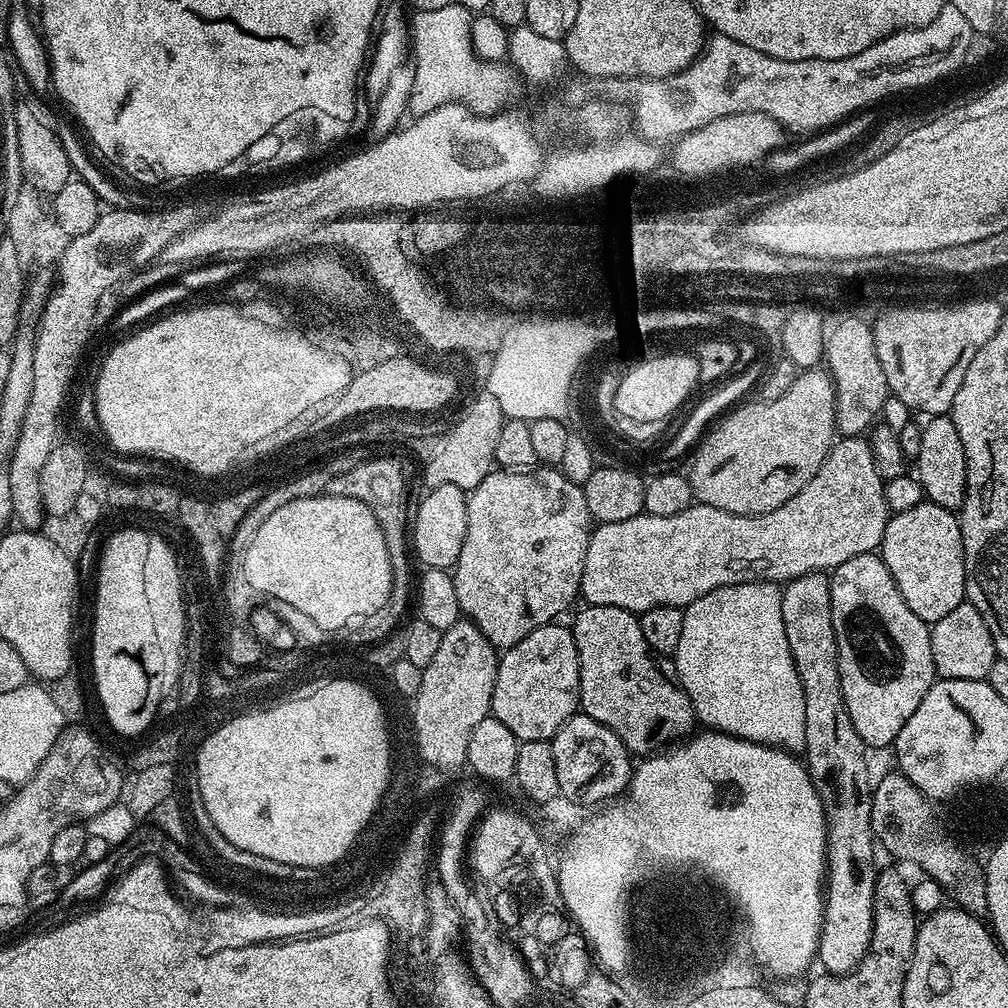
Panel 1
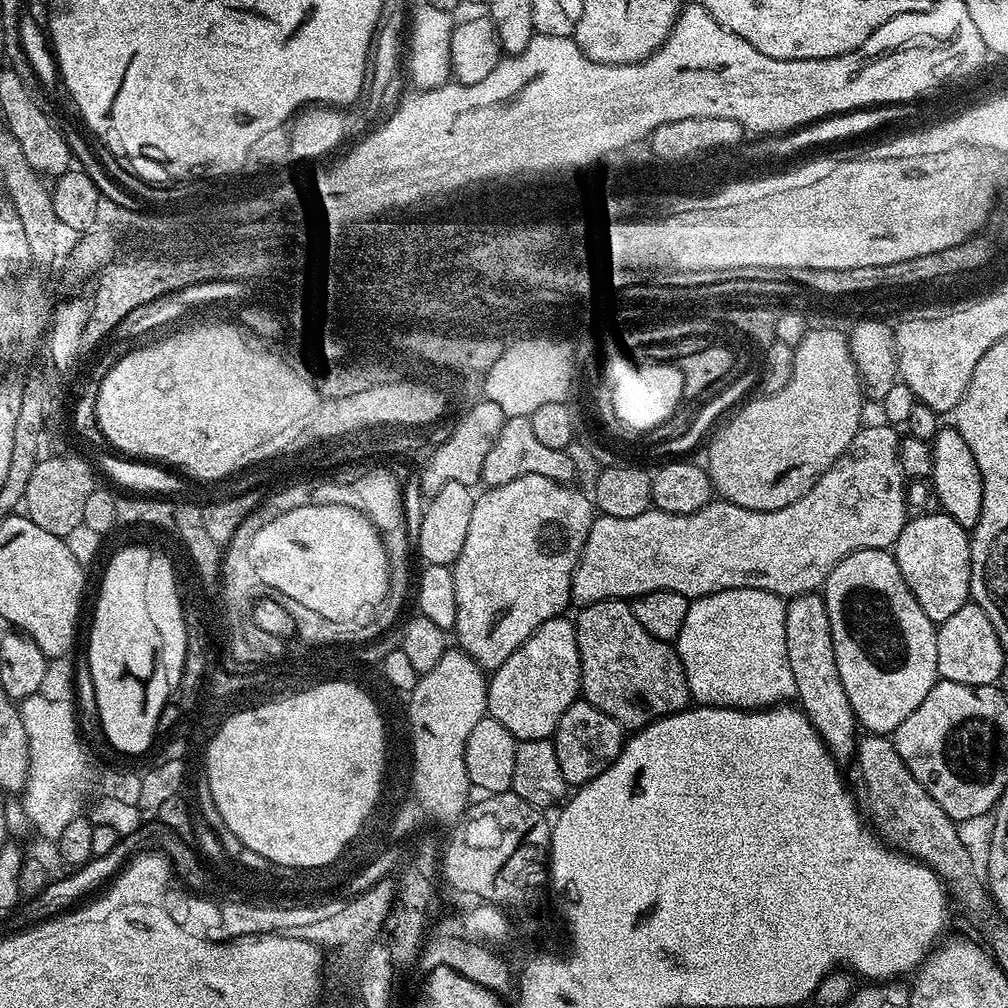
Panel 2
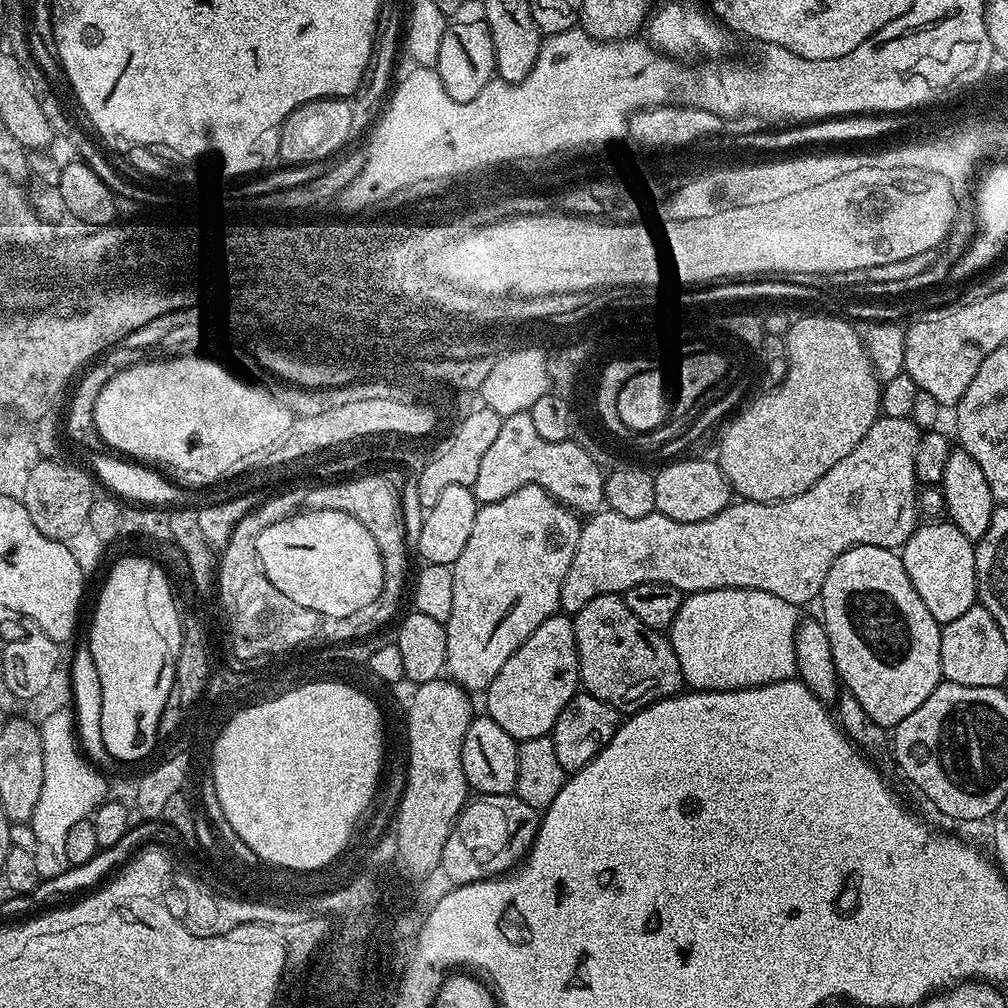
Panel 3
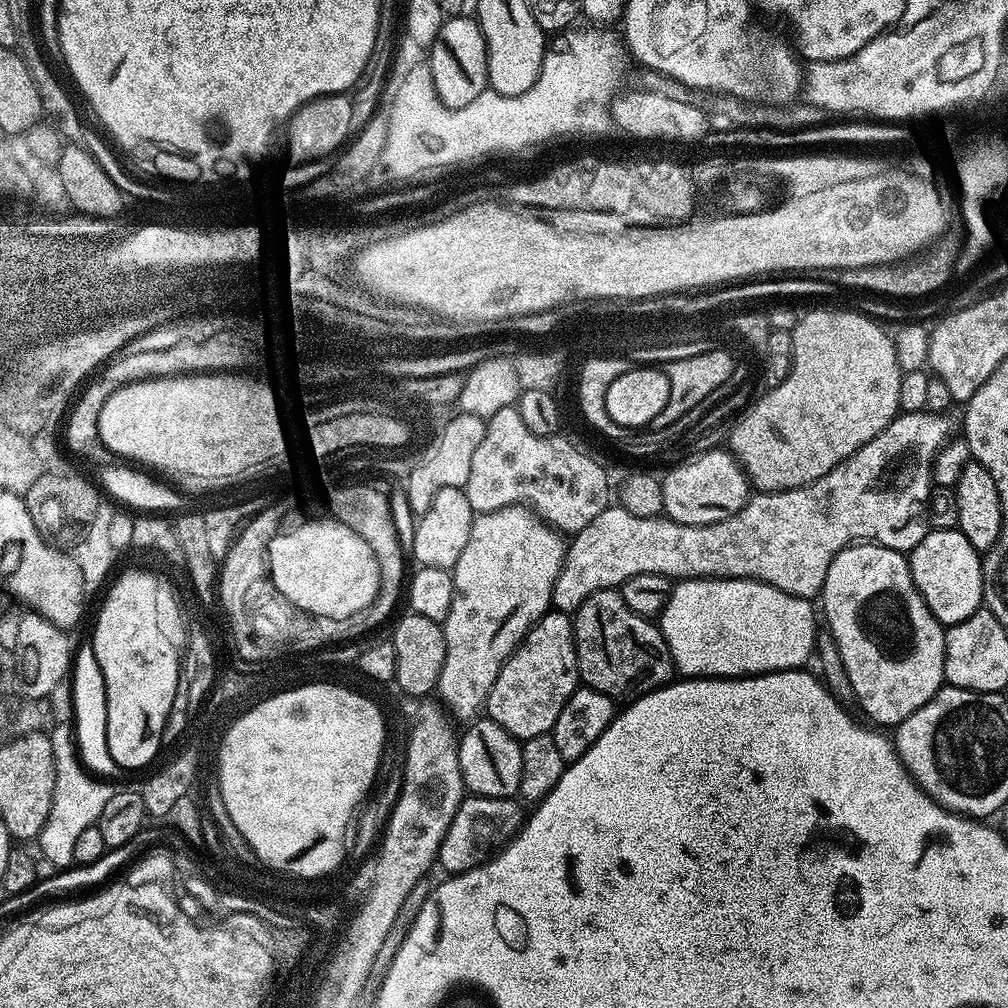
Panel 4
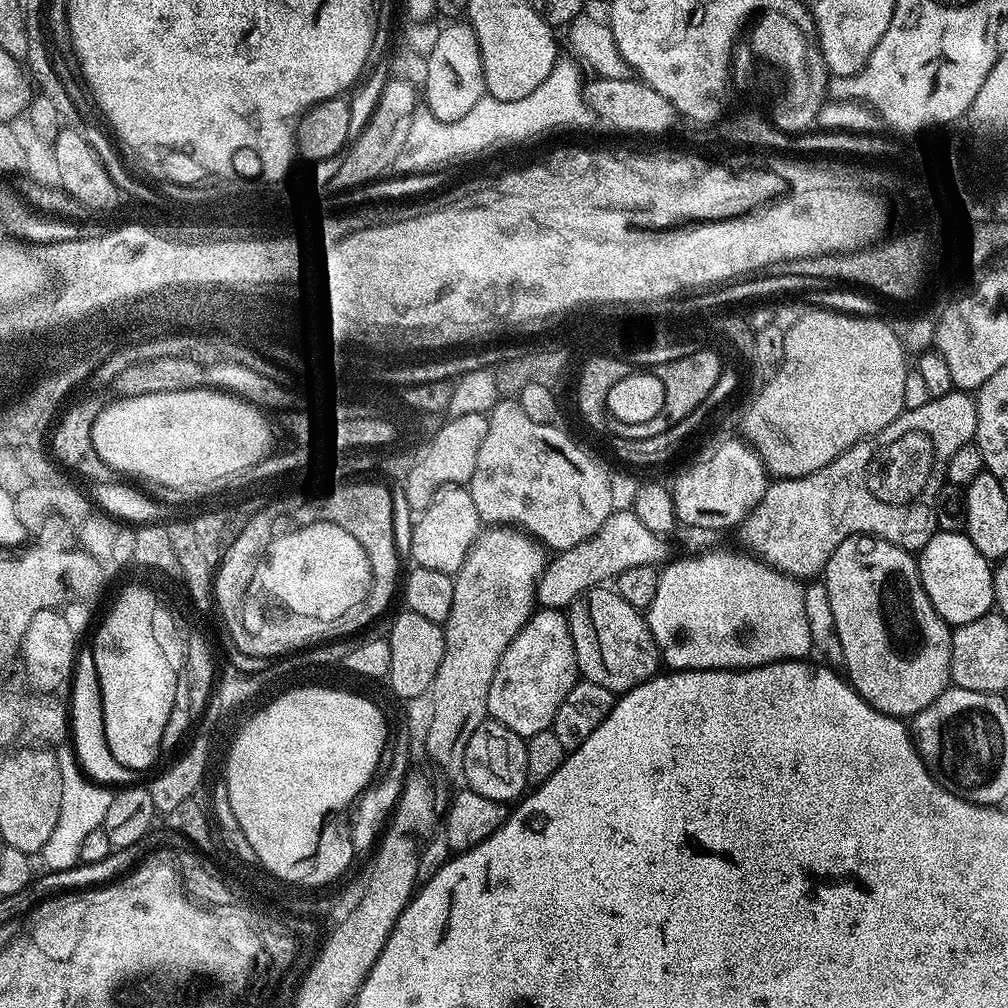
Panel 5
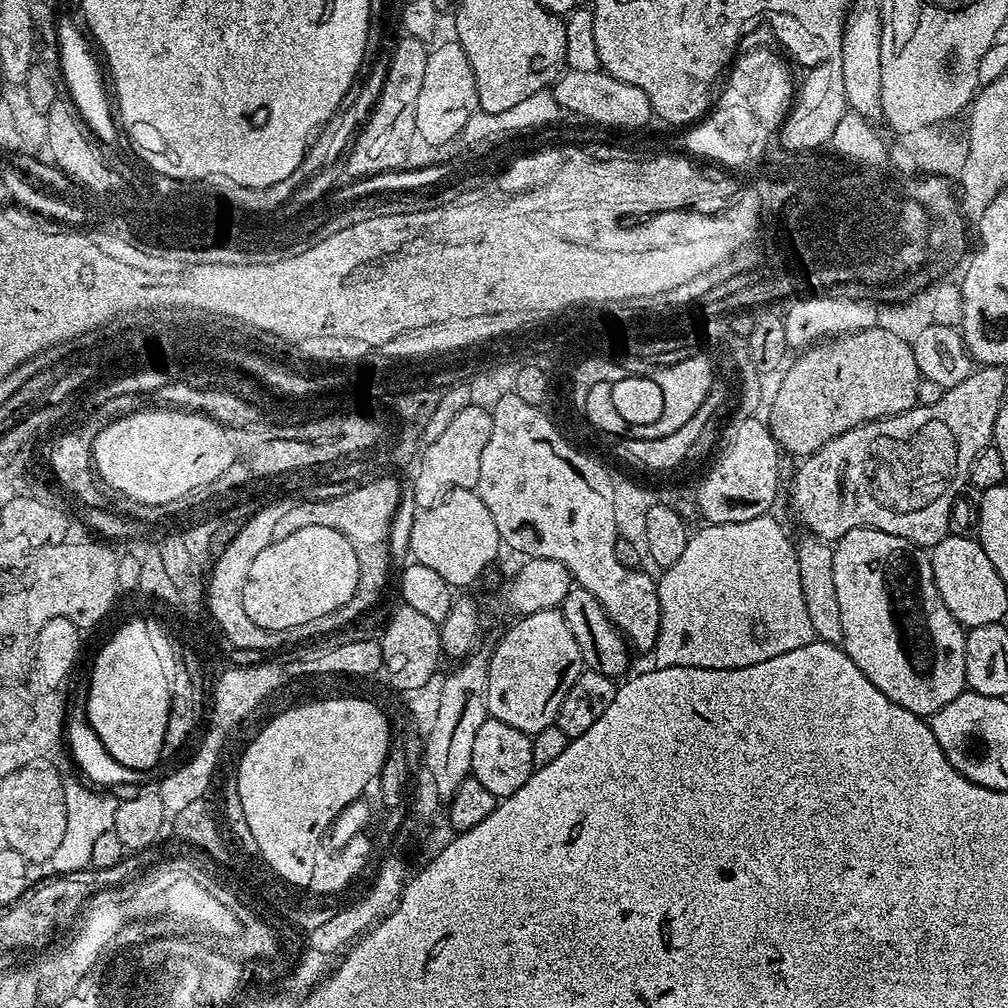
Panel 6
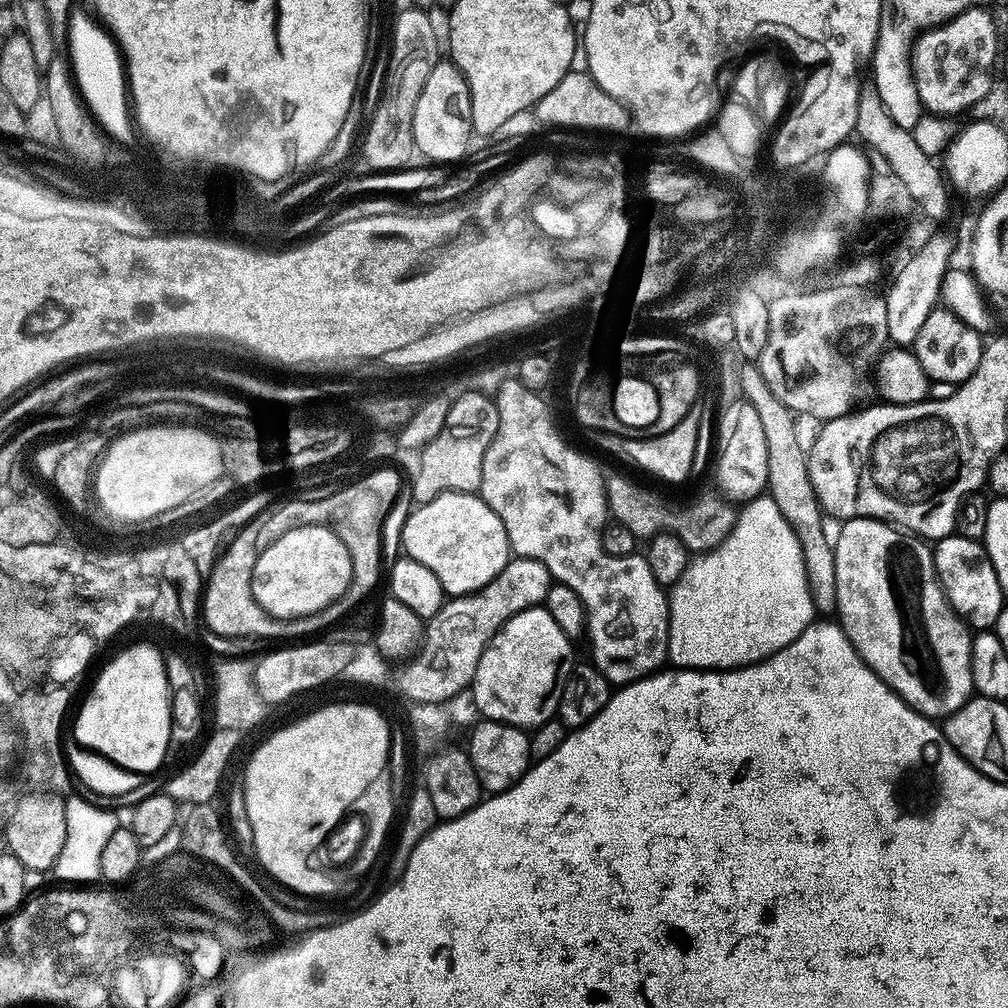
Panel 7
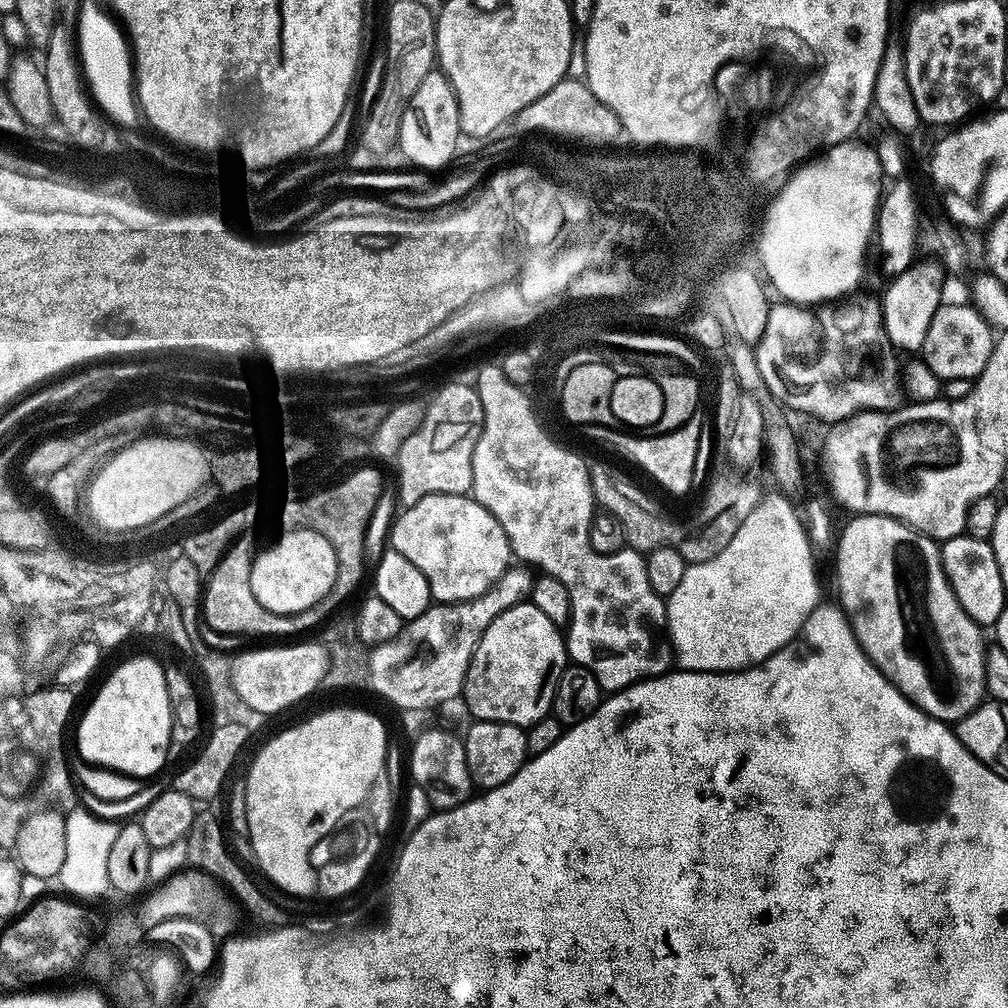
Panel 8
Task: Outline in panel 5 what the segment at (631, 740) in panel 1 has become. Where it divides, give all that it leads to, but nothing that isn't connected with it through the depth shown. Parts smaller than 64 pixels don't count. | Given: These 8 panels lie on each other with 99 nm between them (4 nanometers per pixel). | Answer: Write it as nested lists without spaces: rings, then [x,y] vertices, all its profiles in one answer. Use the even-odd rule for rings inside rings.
[[[608,586],[587,588],[566,609],[579,675],[614,694],[645,684],[661,671],[660,652],[641,609],[630,606]]]

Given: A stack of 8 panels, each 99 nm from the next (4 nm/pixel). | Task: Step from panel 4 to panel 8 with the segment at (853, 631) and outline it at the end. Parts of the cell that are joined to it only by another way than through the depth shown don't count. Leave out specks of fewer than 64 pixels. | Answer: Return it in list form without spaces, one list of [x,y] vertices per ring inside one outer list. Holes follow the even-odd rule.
[[[856,514],[851,517],[852,521],[849,522],[848,525],[845,526],[844,529],[839,529],[838,539],[835,541],[834,549],[836,548],[836,582],[838,584],[838,588],[840,590],[840,597],[838,597],[838,602],[840,606],[844,609],[844,613],[848,616],[848,621],[850,622],[850,626],[854,630],[854,634],[858,638],[858,642],[862,646],[862,650],[868,656],[869,662],[873,664],[875,668],[879,670],[883,674],[884,677],[887,678],[888,681],[891,682],[894,687],[900,691],[901,694],[904,695],[908,700],[911,700],[916,707],[921,708],[923,712],[927,716],[932,716],[936,720],[942,720],[945,722],[955,722],[961,720],[962,718],[966,718],[966,714],[970,714],[977,708],[978,705],[984,703],[986,699],[986,693],[984,691],[984,687],[986,686],[986,670],[984,669],[984,653],[986,651],[986,643],[984,644],[984,636],[982,633],[981,625],[978,625],[974,622],[974,618],[970,618],[970,614],[966,614],[966,610],[962,610],[962,606],[958,602],[958,598],[954,594],[954,590],[950,586],[950,582],[946,578],[946,574],[944,573],[944,567],[942,566],[942,558],[940,557],[940,544],[935,540],[931,540],[929,536],[923,536],[920,532],[915,532],[913,528],[908,527],[908,525],[903,524],[901,520],[895,520],[894,518],[890,518],[889,516],[874,516],[871,514]]]

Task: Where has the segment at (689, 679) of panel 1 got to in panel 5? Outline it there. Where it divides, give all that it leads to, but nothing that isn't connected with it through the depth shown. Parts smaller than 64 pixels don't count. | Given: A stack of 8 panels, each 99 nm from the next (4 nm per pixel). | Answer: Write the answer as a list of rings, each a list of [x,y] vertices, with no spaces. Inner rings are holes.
[[[747,551],[744,552],[700,552],[697,556],[688,556],[685,560],[674,561],[673,564],[665,563],[659,569],[658,594],[654,594],[654,602],[646,609],[646,619],[648,629],[652,632],[652,637],[656,643],[656,649],[660,652],[661,661],[669,669],[703,670],[719,668],[721,670],[743,670],[761,668],[763,664],[773,664],[779,660],[802,660],[812,652],[810,625],[806,622],[806,602],[804,601],[804,589],[801,581],[784,575],[779,569],[764,563],[755,555],[749,554]]]

